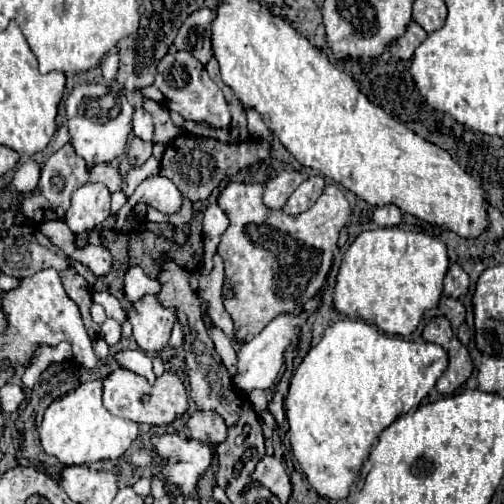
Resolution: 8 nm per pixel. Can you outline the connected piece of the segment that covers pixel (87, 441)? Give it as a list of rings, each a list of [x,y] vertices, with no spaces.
[[[101,380],[85,382],[77,390],[69,392],[67,396],[55,400],[43,416],[39,426],[39,438],[43,450],[59,458],[59,462],[73,466],[73,464],[93,464],[99,460],[117,460],[121,458],[133,440],[139,434],[139,426],[131,420],[117,418],[109,414],[103,406],[101,398]]]

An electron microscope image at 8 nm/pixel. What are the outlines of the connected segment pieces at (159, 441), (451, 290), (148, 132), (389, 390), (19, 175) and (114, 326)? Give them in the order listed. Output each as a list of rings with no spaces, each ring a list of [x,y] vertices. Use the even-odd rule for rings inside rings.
[[[161,434],[151,438],[157,454],[167,458],[163,466],[163,478],[173,484],[183,496],[189,496],[197,488],[197,480],[205,474],[213,458],[213,446],[187,440],[183,434]]]
[[[451,264],[449,272],[445,276],[443,294],[451,296],[451,298],[459,298],[459,296],[465,296],[467,290],[469,290],[469,276],[467,276],[467,272],[459,264]]]
[[[143,108],[135,110],[135,114],[133,114],[133,132],[135,132],[135,136],[139,136],[145,142],[153,142],[153,130],[155,130],[155,124],[153,124],[151,114]]]
[[[341,320],[331,324],[321,342],[309,350],[299,368],[295,370],[285,398],[285,414],[288,422],[288,439],[297,462],[301,464],[309,484],[323,498],[347,498],[353,480],[357,478],[363,462],[377,436],[401,414],[417,408],[421,400],[431,392],[437,378],[447,366],[447,354],[437,344],[409,342],[387,336],[377,326],[363,320]]]
[[[27,160],[23,162],[17,172],[15,172],[15,178],[13,178],[13,186],[19,194],[29,194],[37,188],[37,180],[39,180],[39,174],[41,174],[41,166],[35,162],[35,160]]]
[[[105,320],[105,324],[101,326],[101,338],[107,342],[107,344],[117,344],[119,338],[121,338],[121,326],[115,322],[115,320]]]

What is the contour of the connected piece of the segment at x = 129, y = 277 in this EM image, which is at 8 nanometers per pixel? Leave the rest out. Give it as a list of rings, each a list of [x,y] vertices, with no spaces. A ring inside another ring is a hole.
[[[137,266],[129,268],[129,272],[125,274],[125,296],[131,302],[139,300],[145,294],[157,294],[159,290],[161,290],[161,282],[153,280],[153,278],[147,278],[143,274],[143,270],[137,268]]]

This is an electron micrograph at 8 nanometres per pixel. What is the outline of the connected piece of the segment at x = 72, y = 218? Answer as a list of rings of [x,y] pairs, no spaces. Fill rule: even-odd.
[[[91,184],[77,188],[71,198],[65,222],[75,234],[93,230],[111,214],[111,192],[105,184]]]

